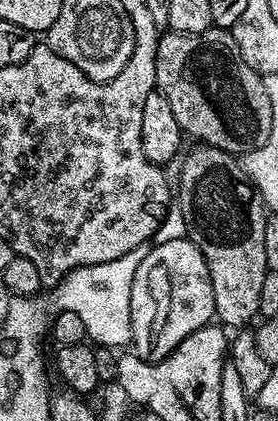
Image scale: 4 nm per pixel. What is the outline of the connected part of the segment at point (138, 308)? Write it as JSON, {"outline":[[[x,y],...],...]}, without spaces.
{"outline":[[[189,237],[180,240],[168,240],[151,245],[140,260],[140,268],[136,268],[136,277],[132,280],[132,304],[130,319],[132,320],[132,336],[130,346],[133,353],[145,362],[158,362],[168,356],[192,332],[211,325],[215,321],[214,297],[212,296],[212,276],[208,272],[208,264],[191,242]]]}

